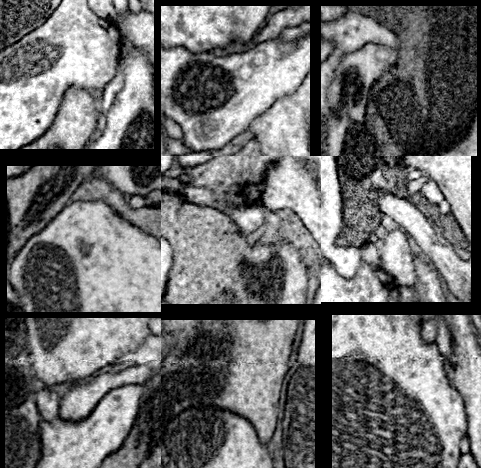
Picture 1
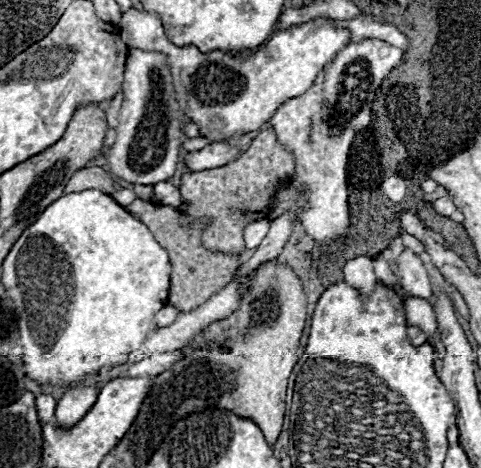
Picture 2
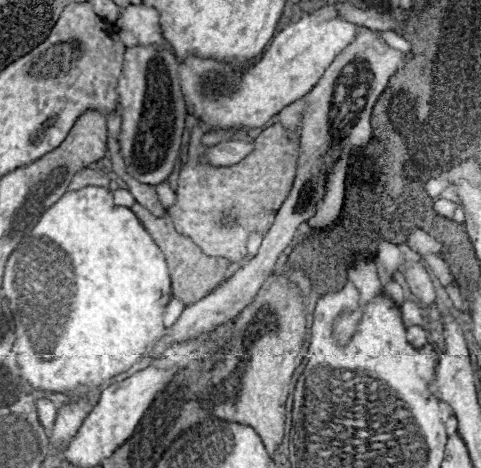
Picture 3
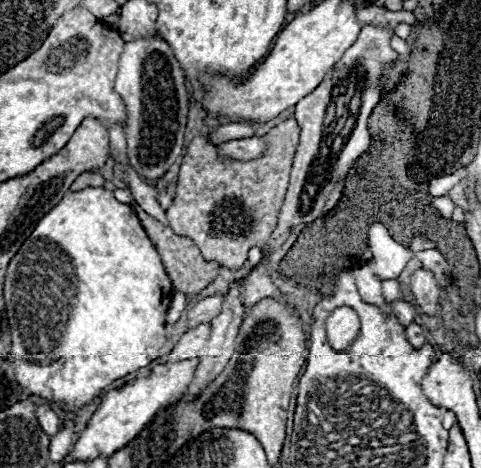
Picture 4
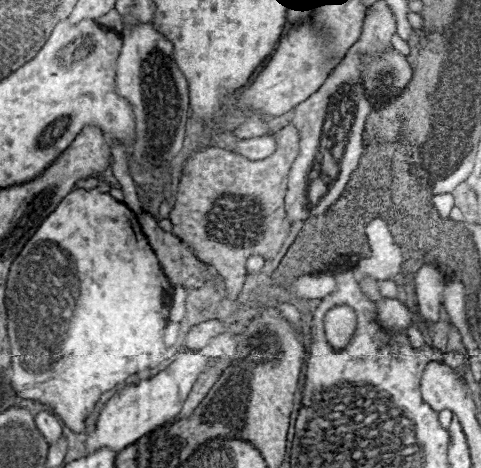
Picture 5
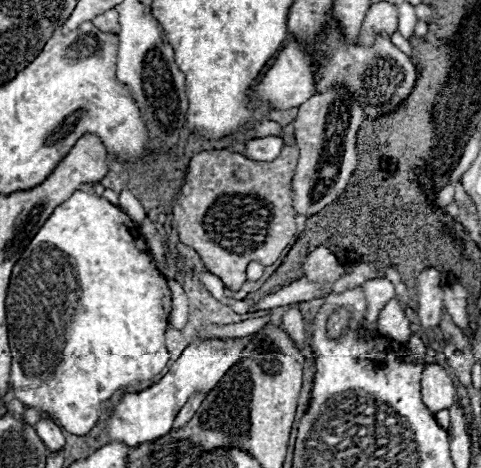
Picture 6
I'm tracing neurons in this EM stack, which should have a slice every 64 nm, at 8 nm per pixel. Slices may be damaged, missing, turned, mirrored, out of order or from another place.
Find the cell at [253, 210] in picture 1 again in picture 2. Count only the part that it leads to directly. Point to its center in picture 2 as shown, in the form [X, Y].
[254, 233]

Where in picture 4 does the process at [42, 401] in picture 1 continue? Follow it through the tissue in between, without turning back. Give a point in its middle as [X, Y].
[49, 421]

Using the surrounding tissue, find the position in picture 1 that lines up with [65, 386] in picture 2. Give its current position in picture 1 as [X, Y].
[69, 391]

